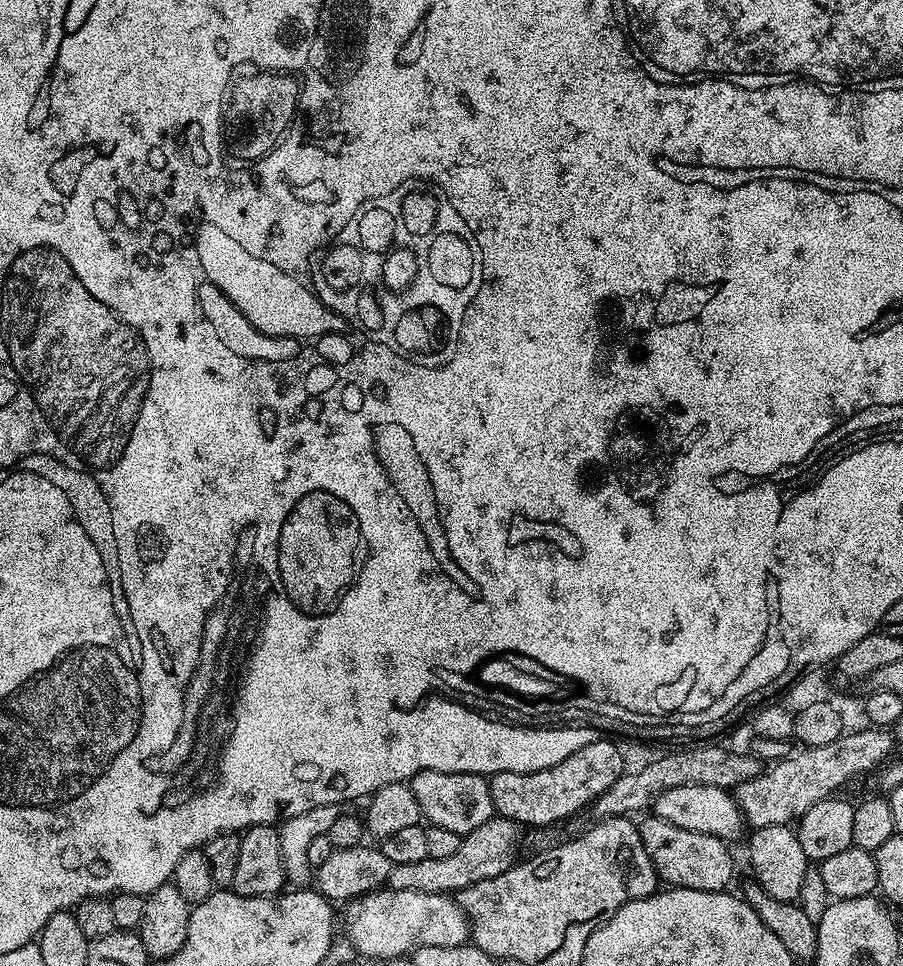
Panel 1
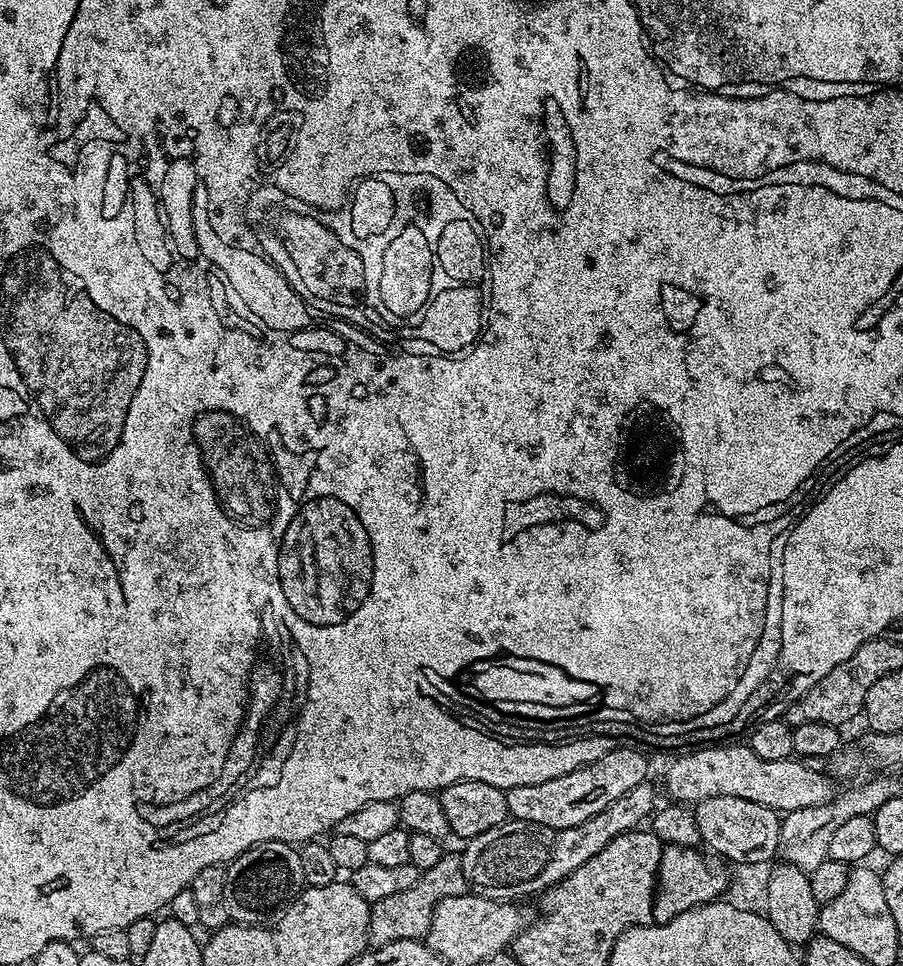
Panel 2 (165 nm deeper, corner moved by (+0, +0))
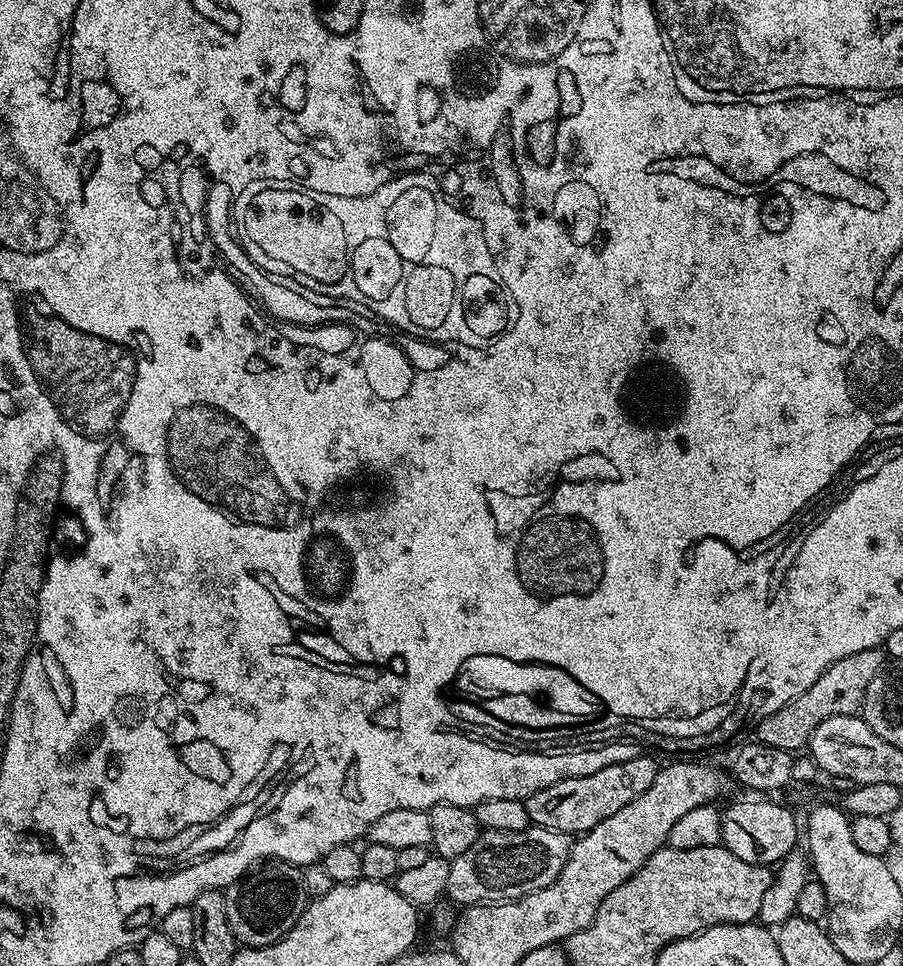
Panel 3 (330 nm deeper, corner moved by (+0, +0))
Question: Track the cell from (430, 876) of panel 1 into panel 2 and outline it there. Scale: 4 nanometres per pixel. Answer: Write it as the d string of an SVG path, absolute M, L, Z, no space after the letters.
M446 852L430 870L421 872L418 882L401 894L391 895L388 900L380 899L370 906L371 920L368 941L372 948L381 948L390 942L425 939L432 925L436 904L446 897L467 895L470 890L468 879L462 870L460 856Z

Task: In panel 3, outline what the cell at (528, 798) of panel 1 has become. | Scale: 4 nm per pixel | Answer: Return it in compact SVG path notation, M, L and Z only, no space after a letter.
M643 754L630 758L629 761L618 762L606 766L589 776L568 776L565 780L554 782L545 788L539 788L524 800L526 814L535 827L549 828L555 832L583 834L598 822L606 822L610 814L618 814L622 806L634 802L638 794L650 790L654 778L660 773L661 765L656 764L652 754Z

